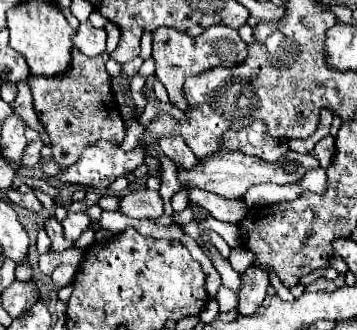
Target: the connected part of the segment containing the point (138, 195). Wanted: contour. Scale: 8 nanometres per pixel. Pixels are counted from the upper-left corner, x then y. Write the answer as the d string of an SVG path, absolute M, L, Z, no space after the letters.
M143 188L143 190L137 190L137 192L125 194L121 198L119 212L123 212L125 216L131 216L131 218L153 220L153 218L159 218L159 216L165 214L165 204L163 204L163 198L159 196L157 190Z

